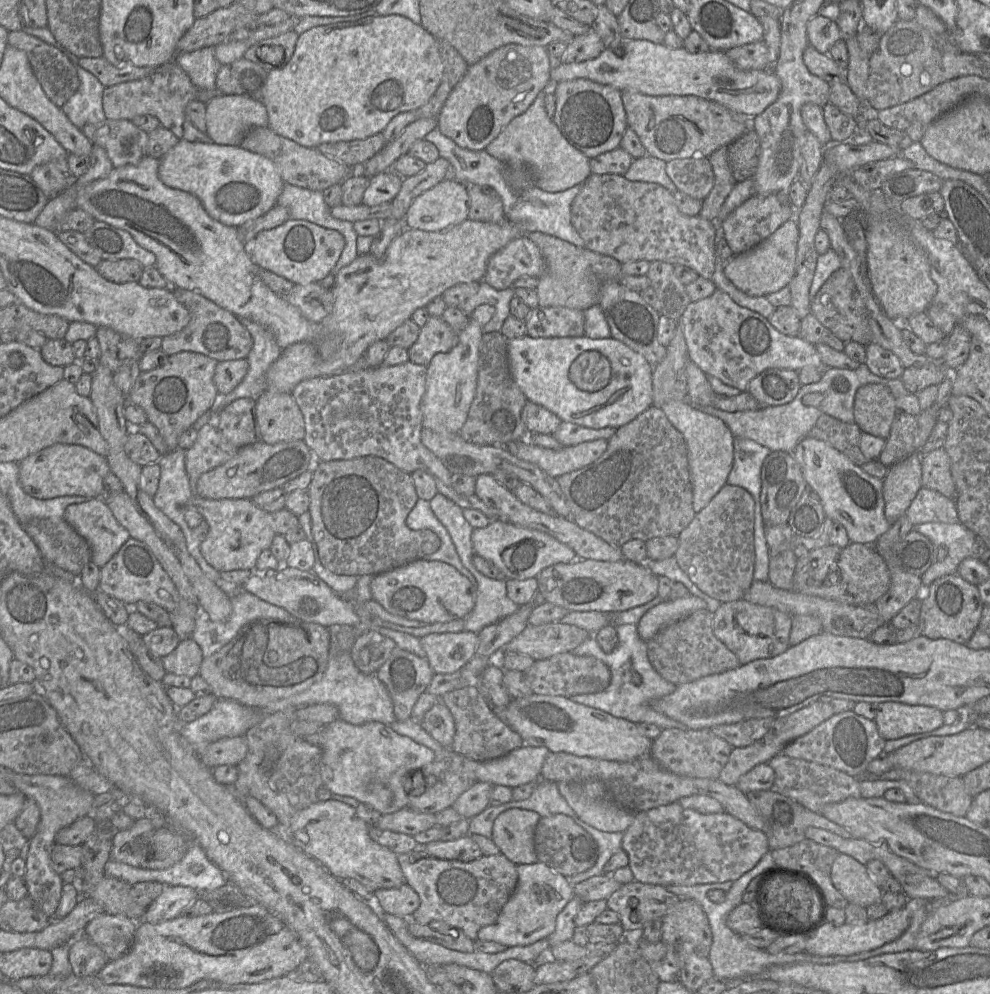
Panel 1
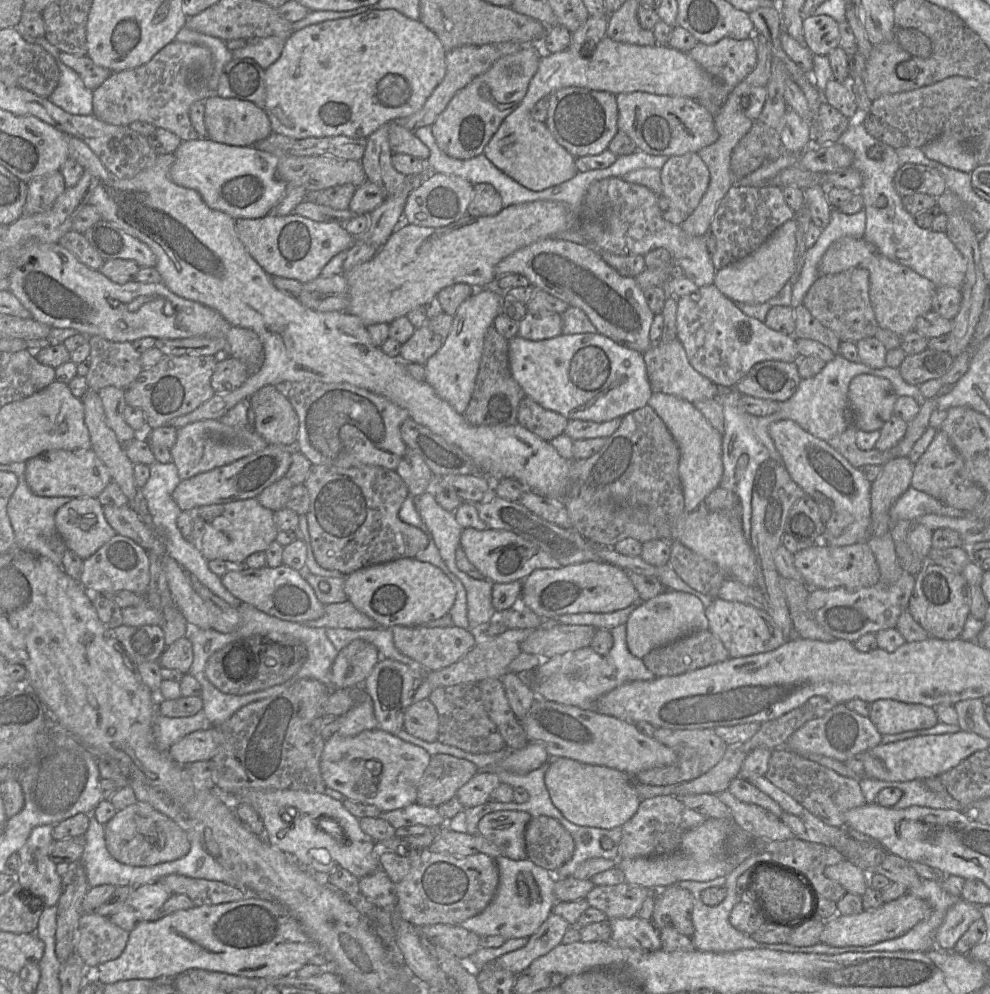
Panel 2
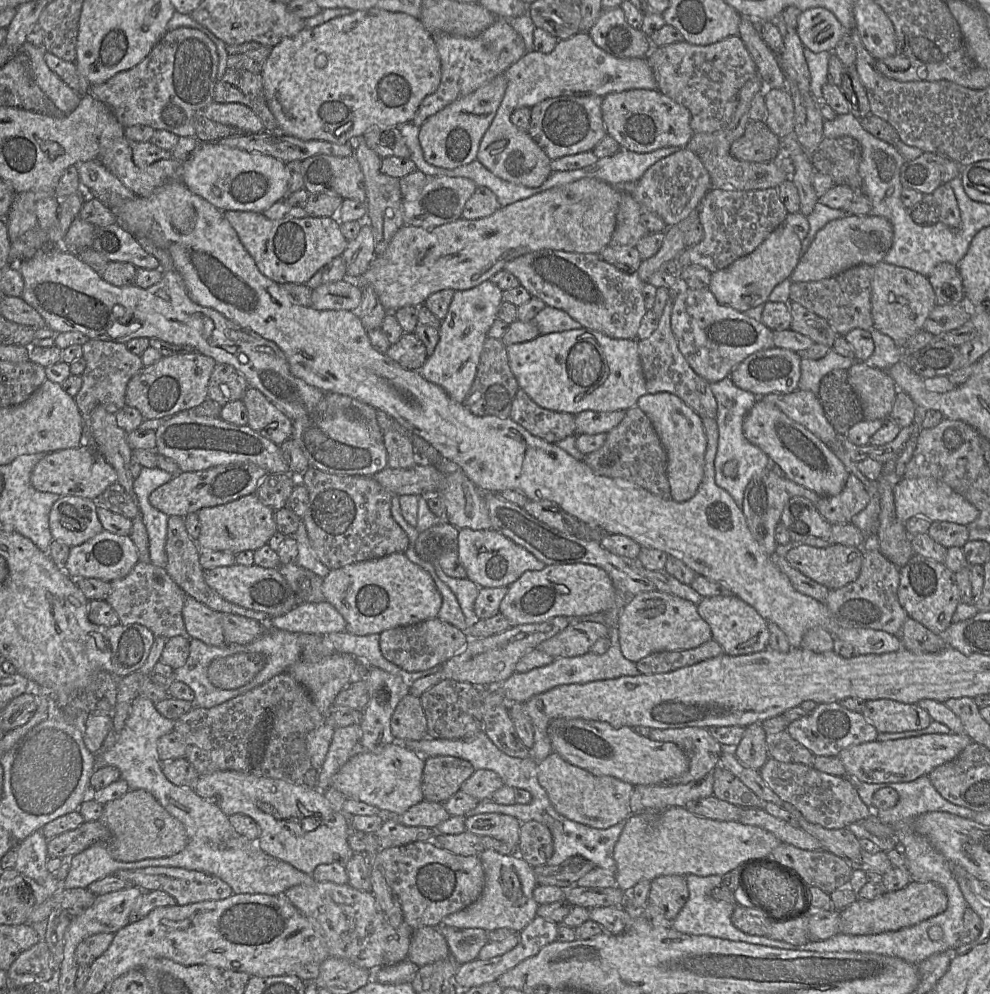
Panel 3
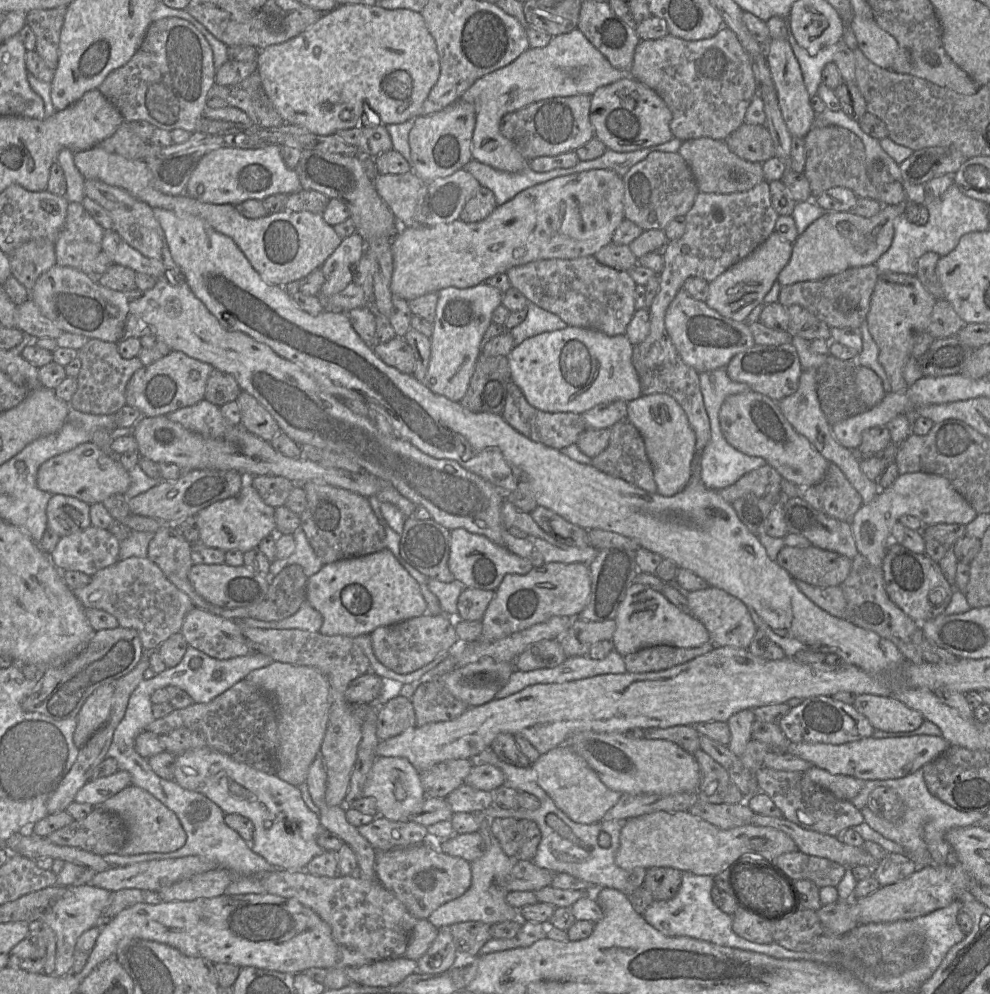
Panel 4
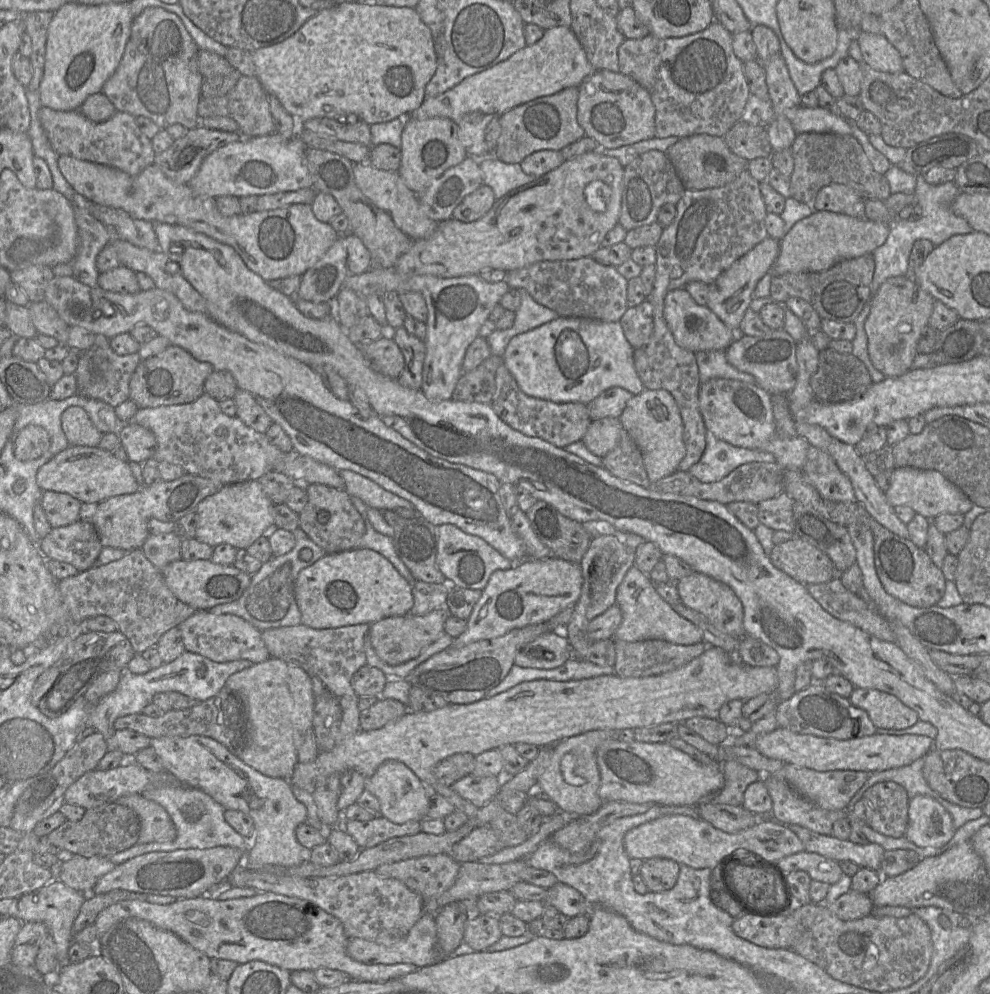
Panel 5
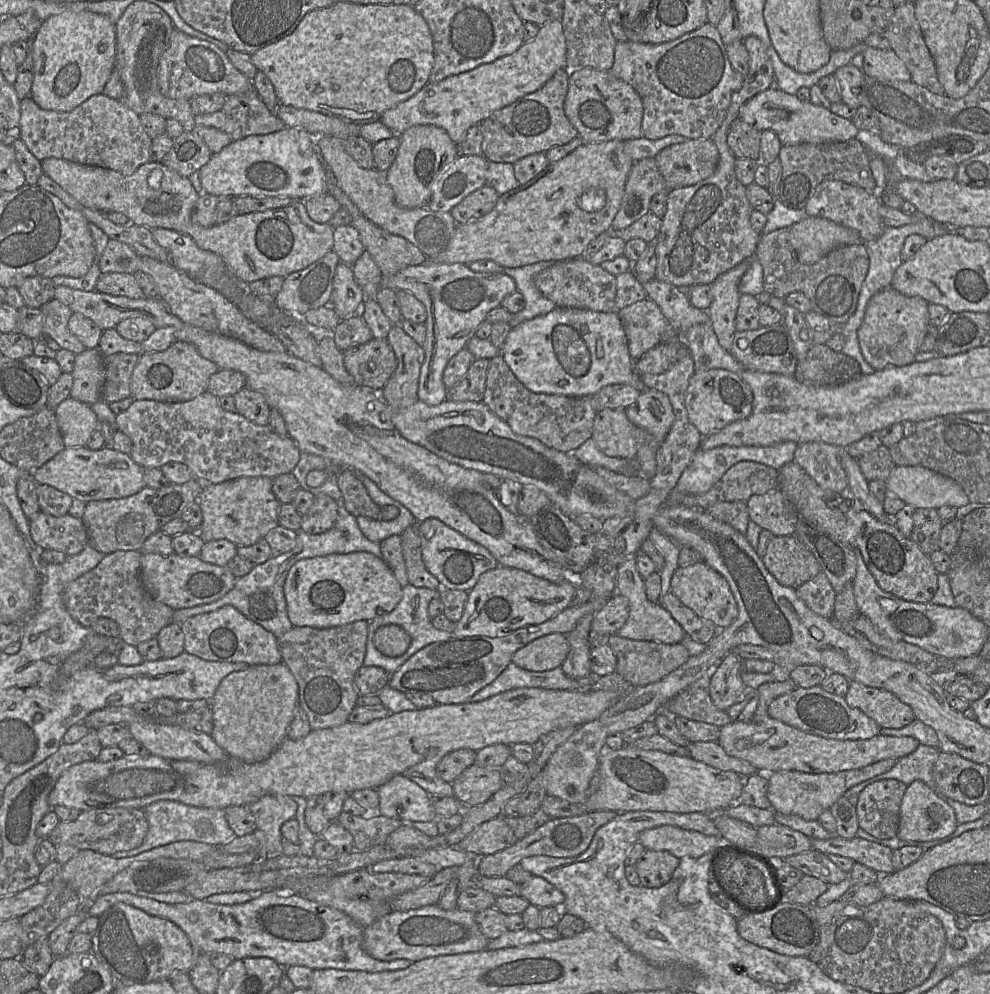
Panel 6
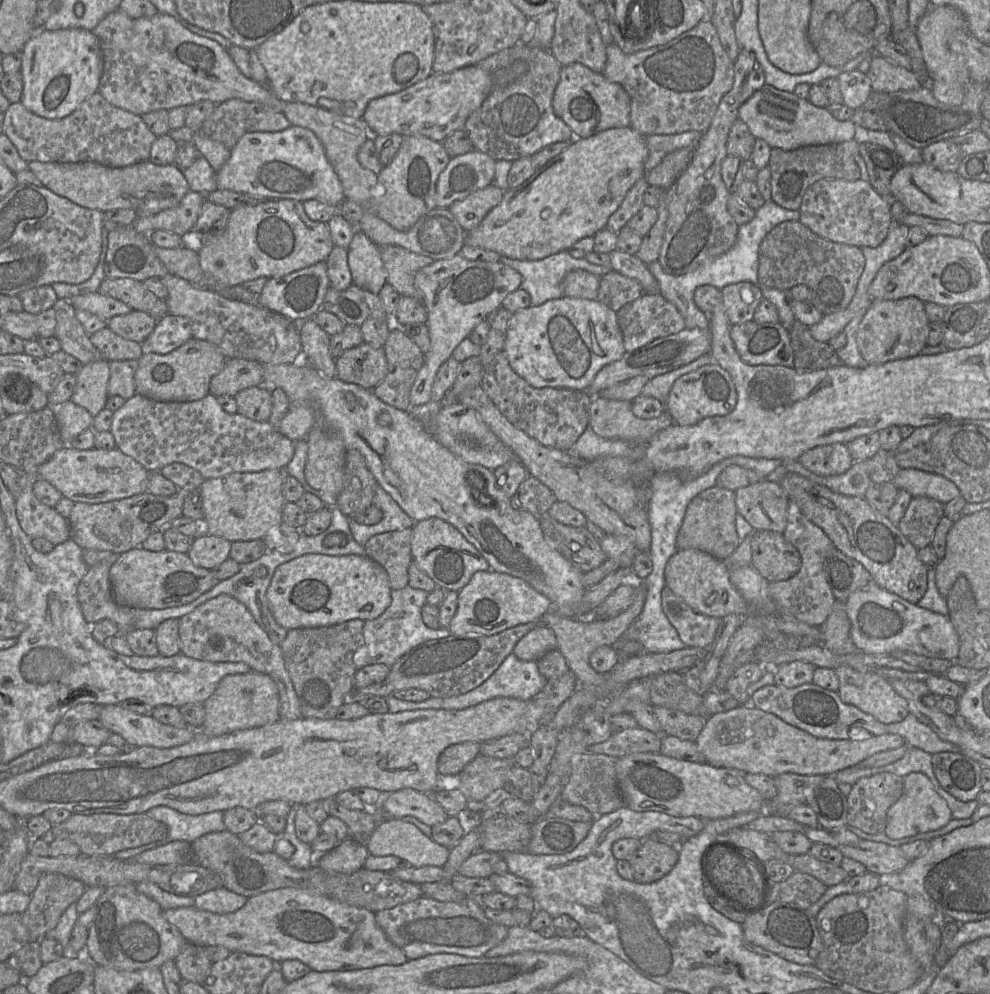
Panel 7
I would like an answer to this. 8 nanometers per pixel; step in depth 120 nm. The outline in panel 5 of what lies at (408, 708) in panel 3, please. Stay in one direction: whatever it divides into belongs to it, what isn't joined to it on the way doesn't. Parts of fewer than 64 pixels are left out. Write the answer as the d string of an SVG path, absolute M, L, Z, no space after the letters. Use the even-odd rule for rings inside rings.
M379 698L368 710L360 712L360 729L363 731L380 729L407 712L408 707L397 700Z

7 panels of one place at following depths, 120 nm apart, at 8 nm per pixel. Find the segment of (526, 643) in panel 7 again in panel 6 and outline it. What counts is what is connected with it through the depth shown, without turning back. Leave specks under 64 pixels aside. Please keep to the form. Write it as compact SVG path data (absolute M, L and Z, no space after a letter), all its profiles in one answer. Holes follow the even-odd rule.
M554 632L541 636L518 649L512 661L530 671L546 671L560 667L569 653L565 634Z

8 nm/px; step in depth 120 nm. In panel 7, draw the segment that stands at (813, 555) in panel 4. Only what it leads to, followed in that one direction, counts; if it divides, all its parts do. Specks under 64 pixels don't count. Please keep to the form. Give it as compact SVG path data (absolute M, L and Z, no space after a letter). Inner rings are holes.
M754 530L751 550L751 566L770 583L791 578L801 567L800 553L781 533Z

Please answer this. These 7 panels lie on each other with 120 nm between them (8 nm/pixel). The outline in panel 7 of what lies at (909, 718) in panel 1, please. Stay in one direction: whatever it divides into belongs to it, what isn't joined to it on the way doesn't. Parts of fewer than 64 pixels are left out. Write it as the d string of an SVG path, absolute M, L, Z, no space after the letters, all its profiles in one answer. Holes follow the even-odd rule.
M848 666L834 669L839 679L841 700L888 725L902 721L908 714L907 701L895 692L884 677L857 671Z

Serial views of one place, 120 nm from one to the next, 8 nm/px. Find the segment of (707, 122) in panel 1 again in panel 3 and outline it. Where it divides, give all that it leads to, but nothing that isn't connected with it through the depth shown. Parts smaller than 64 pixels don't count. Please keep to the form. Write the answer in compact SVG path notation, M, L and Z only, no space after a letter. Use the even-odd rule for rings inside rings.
M631 89L609 93L603 97L601 112L607 135L614 138L621 149L637 153L670 146L686 148L694 135L690 111L658 90Z

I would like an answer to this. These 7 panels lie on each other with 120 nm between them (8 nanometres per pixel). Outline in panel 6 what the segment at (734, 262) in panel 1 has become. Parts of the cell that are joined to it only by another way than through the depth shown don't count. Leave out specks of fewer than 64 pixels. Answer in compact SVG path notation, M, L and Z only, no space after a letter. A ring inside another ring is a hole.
M743 260L711 284L712 303L707 310L710 324L720 346L729 352L736 333L734 321L741 295L738 286L749 269L751 260Z

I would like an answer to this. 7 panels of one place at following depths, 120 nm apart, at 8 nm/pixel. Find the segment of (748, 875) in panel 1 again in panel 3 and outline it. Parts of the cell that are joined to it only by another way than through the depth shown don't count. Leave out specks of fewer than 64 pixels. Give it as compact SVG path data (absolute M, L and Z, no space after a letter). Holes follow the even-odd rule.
M693 874L685 876L689 890L688 900L681 909L677 917L671 922L671 927L678 932L689 935L707 935L720 939L745 942L754 945L773 947L785 950L794 950L794 945L783 941L772 940L767 936L753 936L738 930L731 921L736 904L725 901L718 901L712 897L714 888L722 886L721 876L711 875L707 877L699 877Z

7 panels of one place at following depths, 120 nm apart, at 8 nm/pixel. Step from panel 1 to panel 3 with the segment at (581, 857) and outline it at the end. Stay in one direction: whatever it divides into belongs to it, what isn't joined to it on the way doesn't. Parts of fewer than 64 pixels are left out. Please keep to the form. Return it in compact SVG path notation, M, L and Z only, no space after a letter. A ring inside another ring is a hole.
M535 820L521 823L518 855L533 868L546 865L553 855L553 837L549 828Z

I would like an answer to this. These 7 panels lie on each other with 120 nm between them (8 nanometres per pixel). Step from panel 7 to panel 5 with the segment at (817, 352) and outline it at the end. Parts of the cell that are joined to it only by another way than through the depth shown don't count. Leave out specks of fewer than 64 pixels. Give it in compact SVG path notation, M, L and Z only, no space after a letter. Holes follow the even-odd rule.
M829 347L819 352L818 368L810 379L810 386L816 401L834 404L861 396L874 383L864 363L856 356L841 354Z

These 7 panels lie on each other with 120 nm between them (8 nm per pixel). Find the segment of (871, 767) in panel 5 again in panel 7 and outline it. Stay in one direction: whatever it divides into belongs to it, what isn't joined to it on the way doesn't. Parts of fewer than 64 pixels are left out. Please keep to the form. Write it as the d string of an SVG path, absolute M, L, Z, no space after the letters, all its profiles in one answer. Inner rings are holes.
M742 704L732 710L707 717L695 743L705 756L706 763L711 766L733 768L745 774L776 777L784 773L833 776L873 754L899 748L905 744L905 740L897 734L847 740L817 738L787 724L774 714Z

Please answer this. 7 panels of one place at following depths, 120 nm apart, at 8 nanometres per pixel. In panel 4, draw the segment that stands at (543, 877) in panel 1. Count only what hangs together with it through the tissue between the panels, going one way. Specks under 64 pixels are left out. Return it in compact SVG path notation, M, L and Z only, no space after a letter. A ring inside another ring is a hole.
M483 813L473 814L479 824L478 832L486 844L486 852L481 858L471 862L472 877L469 889L460 897L438 907L428 917L427 920L438 929L467 921L479 921L494 925L499 922L519 919L519 910L506 902L508 891L505 888L505 881L514 865L515 858L510 858L502 850L492 832L492 819L486 817Z

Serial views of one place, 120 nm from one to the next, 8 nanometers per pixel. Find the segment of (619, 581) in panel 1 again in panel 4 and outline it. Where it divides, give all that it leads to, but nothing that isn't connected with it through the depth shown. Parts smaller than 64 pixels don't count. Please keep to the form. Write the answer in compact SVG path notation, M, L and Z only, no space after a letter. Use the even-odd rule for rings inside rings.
M549 562L533 567L526 574L505 575L494 592L494 597L481 619L482 632L477 641L495 641L553 616L576 618L589 601L590 570L587 564L580 562Z

